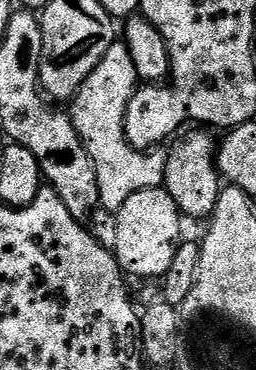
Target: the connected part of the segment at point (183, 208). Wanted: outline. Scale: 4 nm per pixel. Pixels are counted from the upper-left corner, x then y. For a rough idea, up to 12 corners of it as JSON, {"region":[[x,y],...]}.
{"region":[[185,131],[162,187],[181,217],[204,222],[222,187],[211,131]]}

